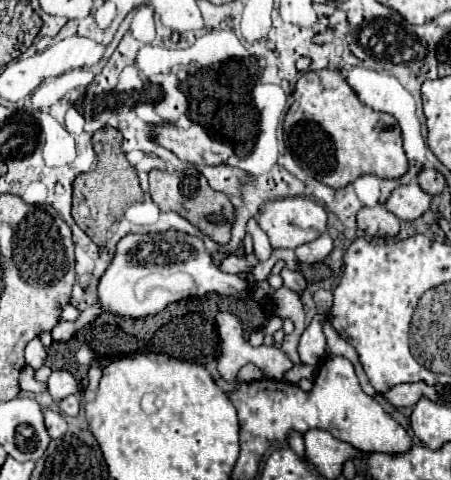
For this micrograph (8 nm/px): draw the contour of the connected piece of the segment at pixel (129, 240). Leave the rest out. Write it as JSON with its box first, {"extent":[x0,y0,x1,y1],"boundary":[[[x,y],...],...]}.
{"extent":[98,232,254,318],"boundary":[[[180,232],[128,234],[118,242],[116,256],[100,280],[98,298],[104,310],[128,318],[144,318],[162,312],[168,304],[190,296],[218,292],[236,296],[254,286],[252,274],[224,274],[214,266],[204,244],[196,236]]]}

